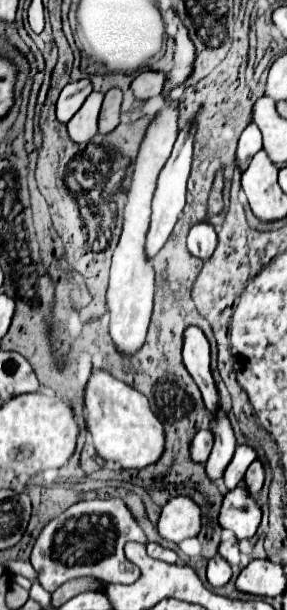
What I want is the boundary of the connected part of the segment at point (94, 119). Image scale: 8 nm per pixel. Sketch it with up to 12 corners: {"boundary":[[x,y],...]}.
{"boundary":[[92,91],[74,119],[68,135],[88,143],[98,133],[102,93]]}

